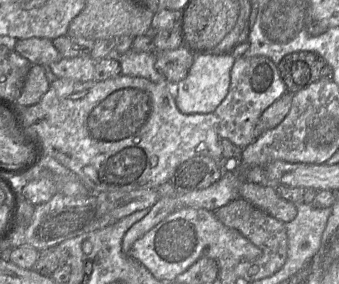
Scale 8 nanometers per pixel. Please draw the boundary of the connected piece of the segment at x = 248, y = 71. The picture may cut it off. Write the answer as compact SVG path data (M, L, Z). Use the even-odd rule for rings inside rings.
M242 56L235 59L227 96L214 113L219 118L218 135L245 148L255 140L255 127L262 113L287 91L277 65L265 56Z

